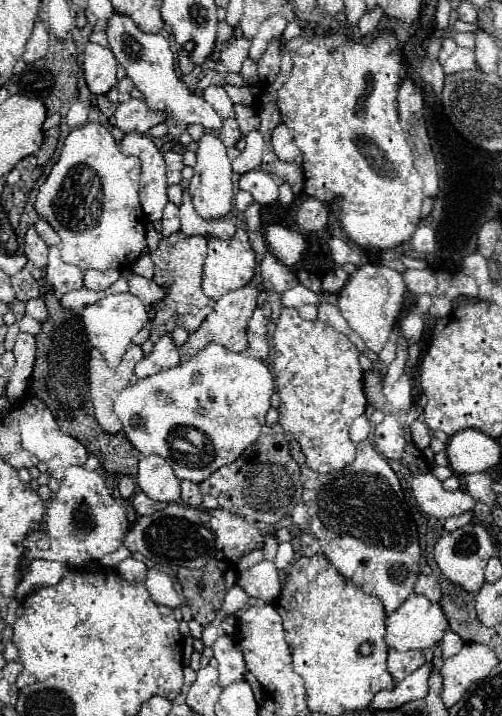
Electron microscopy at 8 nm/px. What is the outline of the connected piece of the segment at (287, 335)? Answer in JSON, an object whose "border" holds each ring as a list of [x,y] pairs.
{"border":[[[284,307],[274,329],[274,379],[276,389],[282,399],[280,403],[280,425],[288,429],[300,443],[302,453],[306,455],[306,463],[310,469],[318,473],[338,471],[354,461],[356,445],[348,437],[350,425],[356,417],[366,415],[366,393],[364,392],[364,371],[358,361],[356,345],[336,329],[328,327],[322,321],[304,321],[296,309]]]}

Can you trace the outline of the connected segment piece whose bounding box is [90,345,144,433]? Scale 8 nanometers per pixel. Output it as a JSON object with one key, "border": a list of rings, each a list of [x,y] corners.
{"border":[[[130,345],[122,363],[112,369],[104,361],[98,349],[90,353],[90,393],[92,405],[96,411],[96,419],[106,433],[118,433],[122,429],[120,419],[114,413],[114,399],[122,389],[128,387],[134,375],[136,363],[144,357],[140,345]]]}

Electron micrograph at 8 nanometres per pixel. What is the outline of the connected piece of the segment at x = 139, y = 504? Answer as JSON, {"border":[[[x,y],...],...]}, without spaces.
{"border":[[[138,493],[138,495],[132,499],[132,503],[134,503],[134,509],[136,509],[138,515],[152,515],[154,511],[160,511],[160,509],[166,507],[166,503],[152,501],[152,499],[146,497],[144,493]]]}

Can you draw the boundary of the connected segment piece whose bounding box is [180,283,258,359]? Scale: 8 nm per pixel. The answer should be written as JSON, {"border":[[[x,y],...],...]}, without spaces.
{"border":[[[248,283],[248,285],[244,285],[244,287],[236,289],[236,291],[230,291],[230,293],[226,293],[224,297],[220,297],[220,299],[216,301],[212,313],[204,319],[204,323],[202,323],[194,333],[190,333],[186,345],[180,349],[182,359],[188,359],[188,357],[196,355],[196,353],[198,353],[200,349],[204,349],[204,345],[208,345],[208,343],[224,345],[224,347],[228,347],[230,351],[236,351],[236,353],[246,351],[246,349],[248,349],[246,327],[248,327],[248,321],[250,321],[254,309],[256,309],[256,305],[258,305],[258,303],[256,303],[256,297],[258,297],[258,289],[256,289],[252,283]]]}

